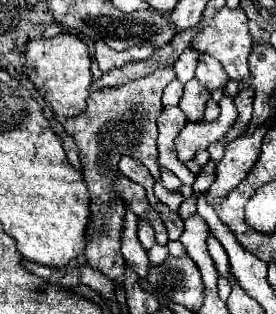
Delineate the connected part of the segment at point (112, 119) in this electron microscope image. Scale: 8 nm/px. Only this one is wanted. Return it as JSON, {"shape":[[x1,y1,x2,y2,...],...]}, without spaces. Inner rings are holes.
{"shape":[[162,67,156,73,126,83,118,89,92,91,88,107,78,117,64,123,64,131,74,137,82,163,84,183,90,193,90,221,86,229,86,261,90,267,102,271,112,281,122,281,126,263,120,255,120,227,124,227,124,201,114,191,118,177,118,161,128,155,142,163,150,175,160,181,158,147,156,147,156,119,162,111,160,95,164,87,176,79,174,67]]}

